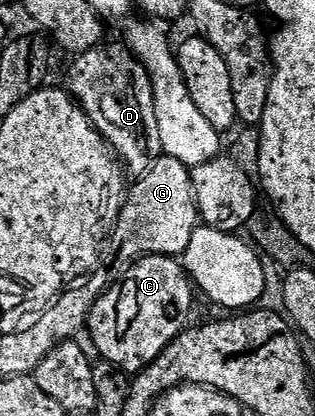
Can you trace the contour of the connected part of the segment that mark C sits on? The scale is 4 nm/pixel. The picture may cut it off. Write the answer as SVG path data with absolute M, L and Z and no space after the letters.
M144 254L138 262L132 264L123 277L112 281L107 291L93 304L93 308L87 317L86 333L91 333L91 342L95 345L98 357L105 362L112 362L117 368L121 368L127 375L134 376L144 370L178 334L185 329L187 317L191 314L191 305L195 302L196 291L193 283L187 277L182 261L170 254Z

